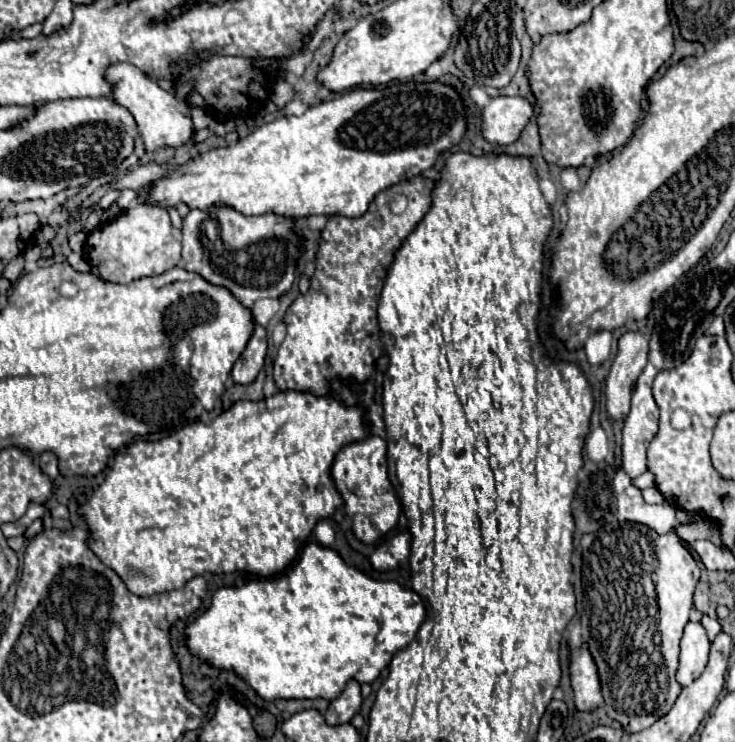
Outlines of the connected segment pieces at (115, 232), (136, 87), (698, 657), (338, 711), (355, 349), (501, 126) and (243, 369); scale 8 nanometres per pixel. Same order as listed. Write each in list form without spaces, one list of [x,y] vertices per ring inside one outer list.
[[[134,206],[130,210],[124,210],[112,222],[96,226],[88,234],[84,250],[88,254],[94,272],[98,272],[100,278],[116,284],[128,284],[138,278],[164,274],[170,268],[178,266],[180,240],[182,240],[182,230],[172,226],[166,208]]]
[[[112,64],[104,72],[104,80],[110,84],[112,92],[110,98],[124,106],[136,120],[138,134],[144,142],[146,152],[154,152],[164,146],[178,148],[188,142],[192,136],[192,120],[190,120],[190,106],[186,102],[178,102],[170,92],[162,90],[150,76],[146,76],[142,70],[138,70],[132,64]]]
[[[690,620],[684,628],[684,636],[680,642],[680,668],[676,674],[682,686],[692,684],[704,672],[708,662],[708,650],[710,640],[704,626],[698,620]]]
[[[350,680],[344,688],[344,692],[330,702],[324,718],[330,726],[336,724],[346,724],[352,720],[352,716],[360,710],[362,696],[360,696],[360,684],[356,680]]]
[[[414,176],[388,188],[389,205],[380,194],[364,216],[348,218],[338,214],[328,218],[310,290],[304,296],[300,294],[284,316],[288,332],[278,348],[272,372],[278,390],[326,396],[332,392],[330,382],[334,380],[366,382],[372,376],[374,362],[384,354],[376,318],[380,292],[402,242],[430,210],[436,184],[436,180]]]
[[[496,96],[482,110],[482,120],[486,124],[484,138],[490,144],[514,144],[514,142],[520,140],[524,128],[532,120],[532,116],[534,116],[534,106],[526,98],[522,98],[522,96],[514,96],[514,98],[510,98],[510,96]]]
[[[256,324],[246,350],[242,352],[242,356],[236,360],[232,368],[232,380],[242,386],[252,384],[258,372],[264,368],[267,350],[267,332],[260,324]]]

